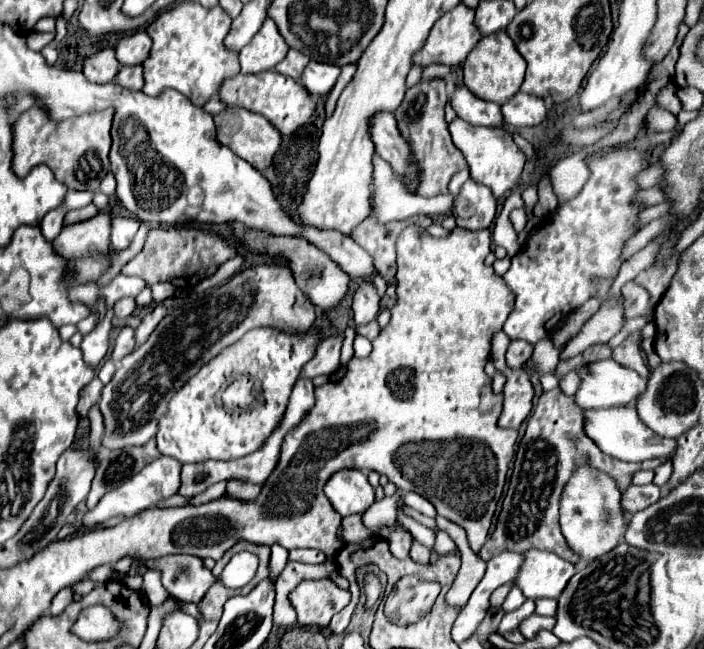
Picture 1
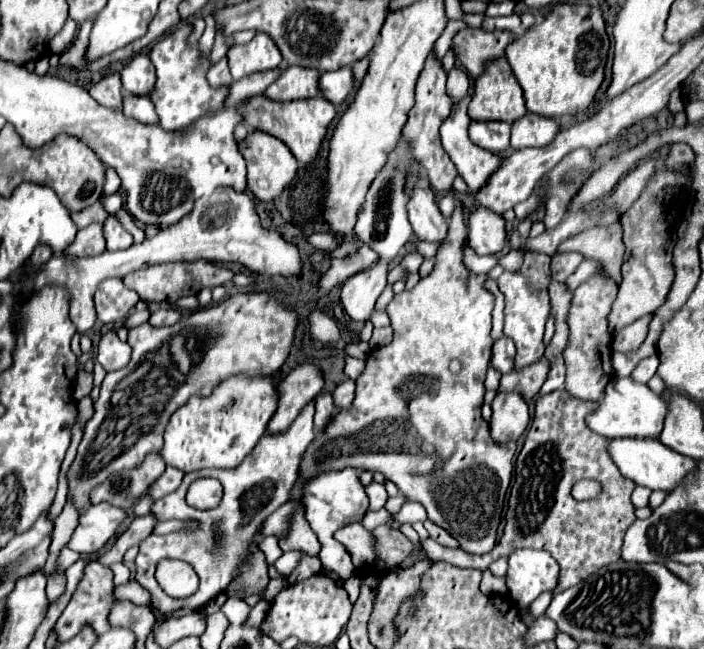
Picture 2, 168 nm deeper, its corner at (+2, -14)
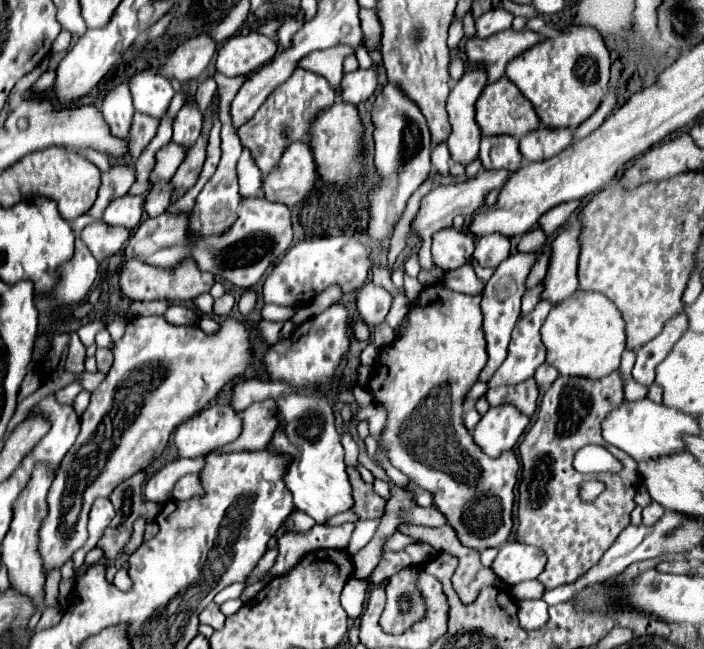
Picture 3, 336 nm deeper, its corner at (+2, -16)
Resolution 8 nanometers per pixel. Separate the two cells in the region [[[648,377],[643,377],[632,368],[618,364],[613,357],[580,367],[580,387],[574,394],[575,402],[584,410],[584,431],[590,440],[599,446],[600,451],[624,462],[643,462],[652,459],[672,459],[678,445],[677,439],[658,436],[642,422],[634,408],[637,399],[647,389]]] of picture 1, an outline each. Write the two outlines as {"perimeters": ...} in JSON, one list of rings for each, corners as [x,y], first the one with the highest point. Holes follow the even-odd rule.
{"perimeters":[[[[613,357],[580,367],[580,387],[574,394],[575,402],[584,411],[607,409],[617,406],[635,407],[637,399],[647,389],[648,377],[643,377],[632,368],[618,364]]],[[[617,406],[607,409],[584,411],[584,431],[600,451],[624,462],[643,462],[652,459],[672,459],[678,445],[677,439],[658,436],[641,418],[632,406]]]]}

